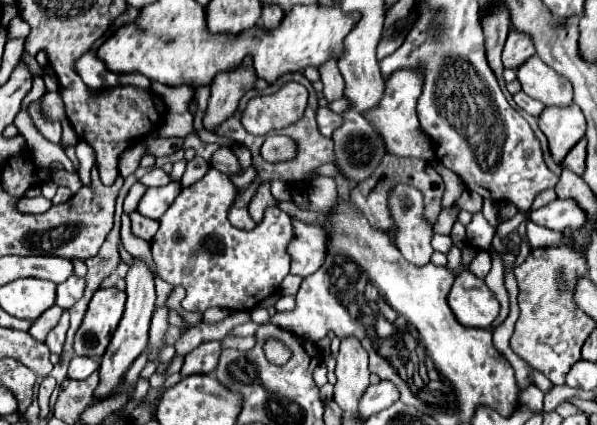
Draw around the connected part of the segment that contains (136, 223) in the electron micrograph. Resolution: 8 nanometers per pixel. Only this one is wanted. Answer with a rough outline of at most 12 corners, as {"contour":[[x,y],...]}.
{"contour":[[137,211],[129,215],[135,237],[151,241],[159,221],[145,219]]}

